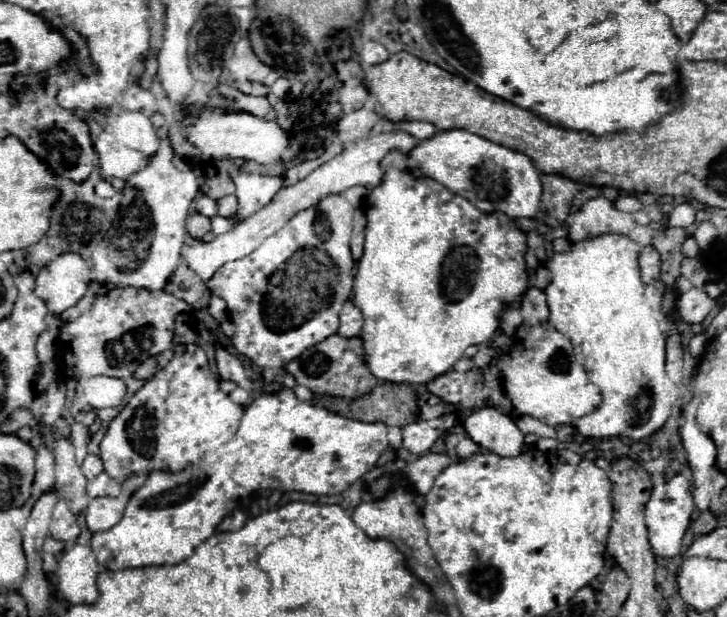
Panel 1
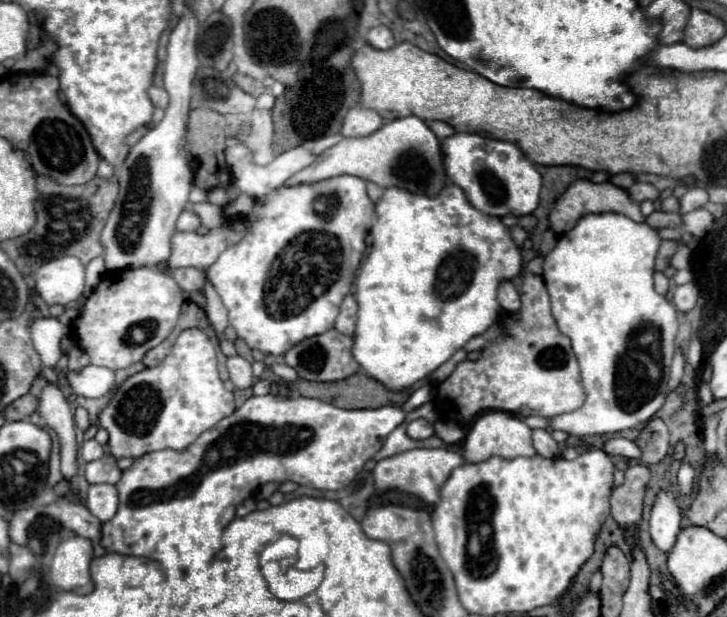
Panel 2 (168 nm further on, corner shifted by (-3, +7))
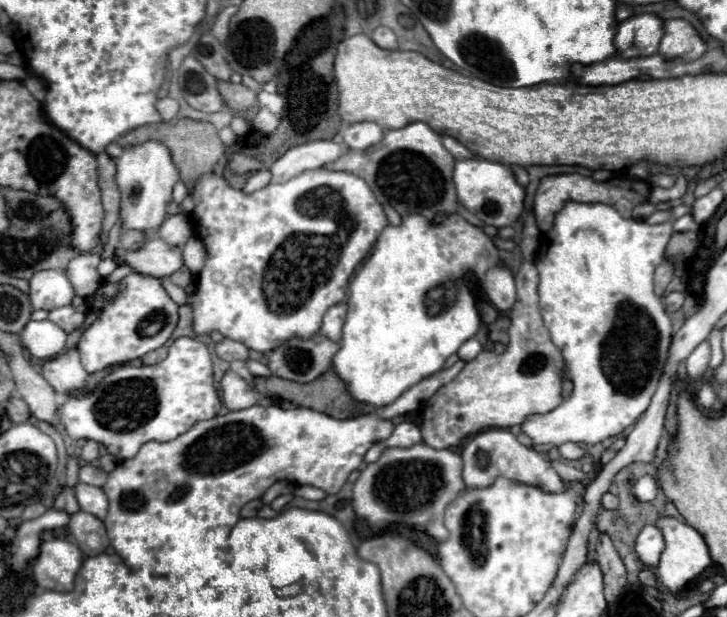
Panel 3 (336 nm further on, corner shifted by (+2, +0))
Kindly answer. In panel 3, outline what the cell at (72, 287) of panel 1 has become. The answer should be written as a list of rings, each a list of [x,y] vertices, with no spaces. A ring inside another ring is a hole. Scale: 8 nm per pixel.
[[[47,269],[41,273],[35,273],[29,281],[29,299],[35,309],[57,309],[63,305],[69,305],[75,297],[73,285],[69,283],[65,271],[61,269]]]

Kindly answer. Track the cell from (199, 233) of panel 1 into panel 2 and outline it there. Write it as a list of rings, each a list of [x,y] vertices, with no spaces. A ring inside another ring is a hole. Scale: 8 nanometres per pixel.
[[[184,210],[184,212],[180,214],[180,218],[178,218],[176,228],[178,228],[180,232],[196,232],[196,230],[200,228],[200,218],[198,218],[192,210]]]

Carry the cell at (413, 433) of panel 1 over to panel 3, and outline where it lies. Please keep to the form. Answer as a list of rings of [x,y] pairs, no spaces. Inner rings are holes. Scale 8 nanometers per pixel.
[[[403,421],[403,423],[395,425],[393,433],[385,441],[387,441],[387,447],[409,447],[409,445],[421,443],[423,439],[421,439],[421,431],[415,423]]]

